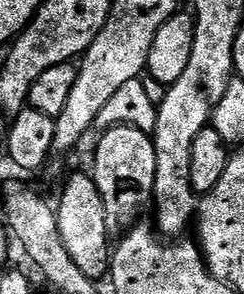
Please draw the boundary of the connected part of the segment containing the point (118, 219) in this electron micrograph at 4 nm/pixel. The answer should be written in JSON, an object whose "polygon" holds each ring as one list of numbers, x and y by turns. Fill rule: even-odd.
{"polygon":[[117,125,105,130,101,136,94,153,92,176,104,199,111,234,118,235,141,218,138,216,142,213,142,205,151,204,156,183,156,147,153,136,134,125]]}

